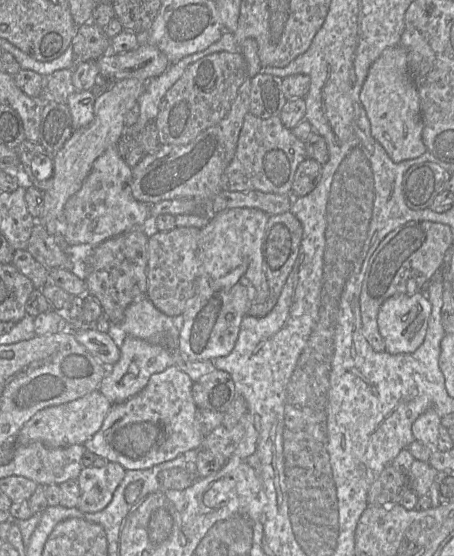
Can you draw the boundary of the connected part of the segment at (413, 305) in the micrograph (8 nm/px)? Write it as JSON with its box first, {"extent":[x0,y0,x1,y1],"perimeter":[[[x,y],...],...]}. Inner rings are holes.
{"extent":[377,294,432,355],"perimeter":[[[396,294],[388,298],[380,307],[377,323],[379,332],[385,342],[385,352],[392,355],[412,353],[423,343],[432,304],[426,294]]]}

